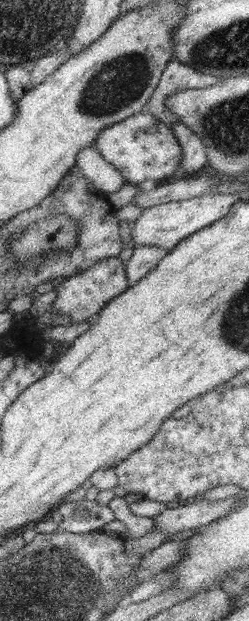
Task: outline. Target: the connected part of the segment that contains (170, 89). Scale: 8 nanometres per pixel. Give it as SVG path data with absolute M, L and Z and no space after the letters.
M171 59L164 67L158 84L155 86L155 90L153 90L153 94L149 96L145 110L154 115L155 119L159 119L161 123L171 126L178 119L173 112L169 112L163 106L163 101L169 95L173 95L177 91L201 89L213 85L217 81L220 81L219 77L201 73L201 71L181 63L177 59Z

